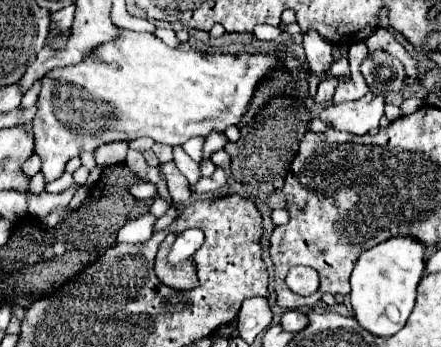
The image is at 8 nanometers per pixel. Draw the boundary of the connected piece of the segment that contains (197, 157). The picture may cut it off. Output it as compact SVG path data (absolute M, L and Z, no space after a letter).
M197 137L197 139L189 139L185 145L183 145L183 151L193 159L193 161L201 161L201 151L203 151L203 143L205 139Z

